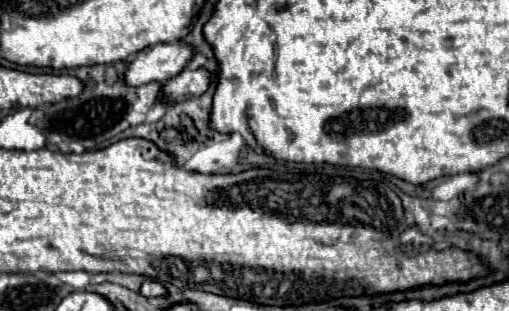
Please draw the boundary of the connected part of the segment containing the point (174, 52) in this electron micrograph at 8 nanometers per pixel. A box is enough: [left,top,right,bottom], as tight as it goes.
[126,42,192,84]

